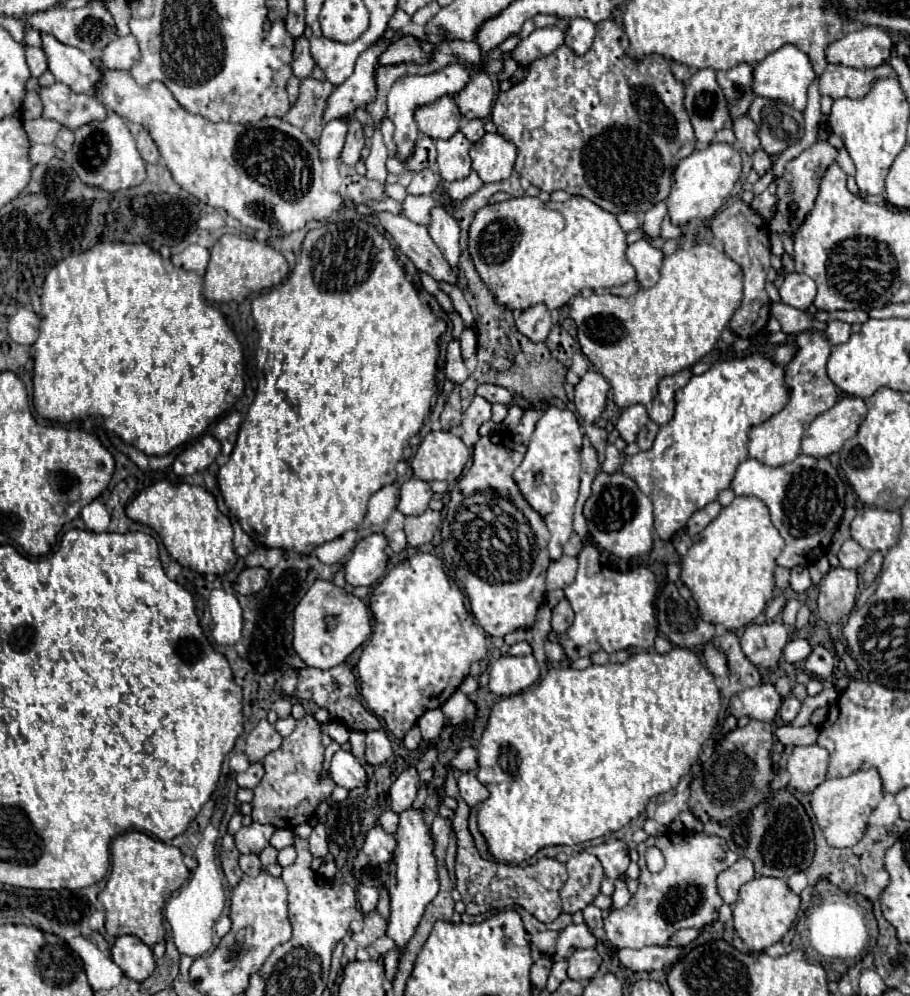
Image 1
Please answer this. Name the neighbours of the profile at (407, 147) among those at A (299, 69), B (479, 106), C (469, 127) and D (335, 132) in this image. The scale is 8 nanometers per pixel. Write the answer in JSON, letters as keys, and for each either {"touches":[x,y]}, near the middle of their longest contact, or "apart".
{"A":"apart","B":{"touches":[469,81]},"C":"apart","D":"apart"}

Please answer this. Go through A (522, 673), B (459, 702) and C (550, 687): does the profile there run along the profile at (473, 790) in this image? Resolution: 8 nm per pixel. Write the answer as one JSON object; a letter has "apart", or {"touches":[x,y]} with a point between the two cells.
{"A":"apart","B":"apart","C":{"touches":[485,787]}}

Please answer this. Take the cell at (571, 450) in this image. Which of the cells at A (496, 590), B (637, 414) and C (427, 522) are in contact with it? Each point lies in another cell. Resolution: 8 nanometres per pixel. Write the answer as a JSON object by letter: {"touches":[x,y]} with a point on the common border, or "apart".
{"A":{"touches":[531,506]},"B":"apart","C":"apart"}

